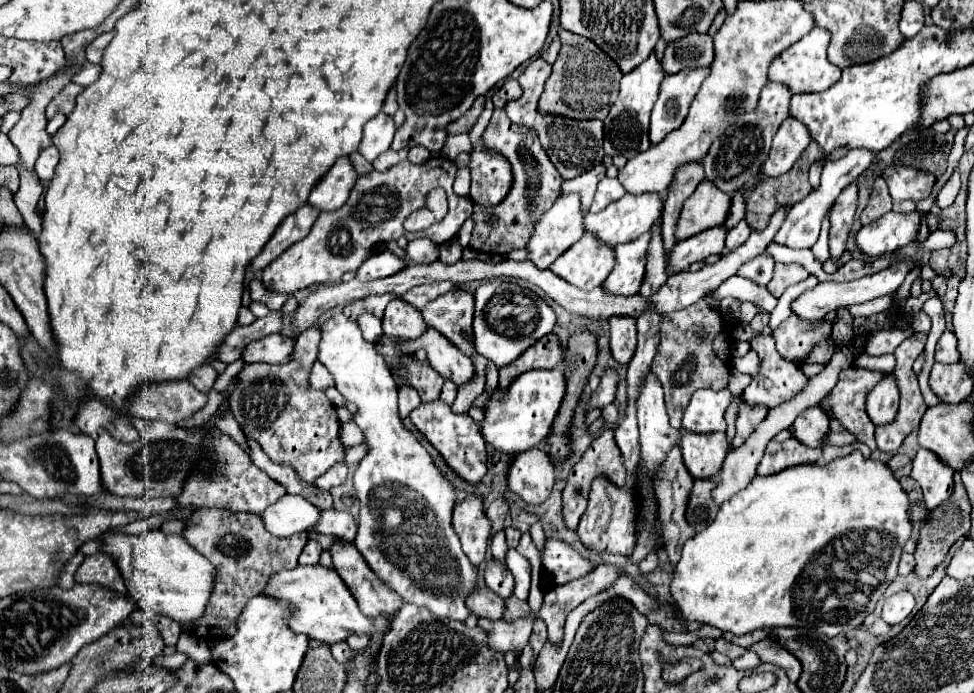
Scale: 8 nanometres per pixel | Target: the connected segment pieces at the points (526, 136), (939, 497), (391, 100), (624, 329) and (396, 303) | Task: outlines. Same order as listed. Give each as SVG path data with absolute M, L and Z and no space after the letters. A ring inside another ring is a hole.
M506 79L506 83L494 91L492 95L492 103L494 103L494 115L490 125L486 127L482 139L486 149L504 155L510 165L512 165L512 189L510 193L504 197L502 203L490 207L488 211L484 207L480 207L478 203L474 204L472 219L474 219L474 231L472 231L472 241L470 247L478 253L488 253L488 255L504 255L510 253L514 249L522 249L526 247L532 229L536 225L536 221L554 205L554 201L560 197L562 193L562 183L564 179L560 177L558 169L554 167L554 163L548 159L546 151L542 149L540 141L536 141L536 133L532 133L532 129L524 129L520 125L514 125L512 121L508 121L506 113L504 113L504 105L510 99L520 97L522 87L518 83L518 79ZM488 213L496 213L496 217L500 217L500 225L496 229L492 229L490 225L484 225L484 217Z
M918 449L910 477L920 483L928 509L936 509L938 505L948 501L954 485L952 475L954 471L934 451Z
M392 85L392 89L390 89L388 95L386 95L386 101L384 101L382 111L384 111L386 115L394 115L396 109L398 109L398 103L396 103L396 85Z
M610 317L610 349L618 363L628 363L636 349L636 317Z
M396 297L394 301L388 303L384 317L382 317L382 329L390 337L406 337L406 339L418 339L426 323L422 319L422 313L408 305L404 299Z

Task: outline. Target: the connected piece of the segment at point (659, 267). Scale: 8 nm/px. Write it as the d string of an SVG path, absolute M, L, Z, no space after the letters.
M660 227L652 229L654 239L648 247L648 265L646 265L646 277L640 289L640 295L644 299L650 299L656 295L656 291L666 283L668 273L666 273L666 257L664 257L664 245L660 241Z

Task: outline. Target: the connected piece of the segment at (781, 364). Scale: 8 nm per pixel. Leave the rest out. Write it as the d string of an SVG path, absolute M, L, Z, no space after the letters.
M756 335L750 341L750 347L760 355L762 375L772 381L770 387L764 387L760 379L754 379L744 389L742 397L750 405L766 405L772 409L784 401L790 401L808 385L804 371L778 355L772 335Z

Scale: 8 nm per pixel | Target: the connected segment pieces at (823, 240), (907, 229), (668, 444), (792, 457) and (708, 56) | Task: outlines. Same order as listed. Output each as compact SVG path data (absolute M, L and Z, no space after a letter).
M828 217L824 219L820 237L818 237L818 241L814 243L814 247L812 247L812 253L814 253L816 261L820 261L820 263L824 263L824 261L830 257L830 255L828 255Z
M886 213L878 221L862 227L856 235L858 247L870 257L882 257L894 249L914 241L920 233L924 213Z
M648 371L644 375L644 381L640 383L638 397L636 397L636 415L638 415L638 427L640 427L644 471L652 477L656 465L660 465L664 461L668 449L672 449L672 445L680 443L680 431L672 429L668 423L668 413L666 413L666 405L664 405L664 391L662 391L662 385L660 385L658 377L654 375L654 371Z
M790 437L782 443L770 441L762 461L758 463L758 475L772 475L786 467L800 465L800 463L824 463L822 449L812 449L802 441Z
M690 33L668 43L662 65L666 73L678 73L684 67L710 65L714 59L712 37L708 33Z

